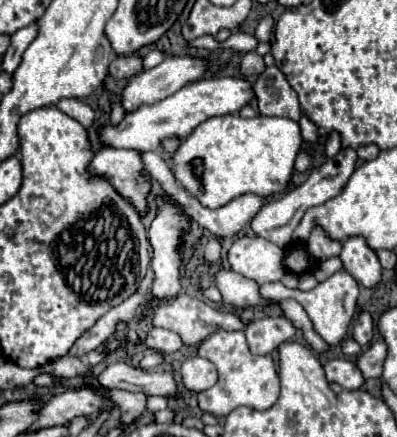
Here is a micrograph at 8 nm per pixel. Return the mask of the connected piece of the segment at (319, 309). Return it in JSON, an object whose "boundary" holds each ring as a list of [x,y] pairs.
{"boundary":[[[344,270],[336,272],[334,276],[330,276],[326,282],[318,284],[314,290],[302,292],[302,290],[288,290],[282,282],[268,282],[260,286],[260,292],[264,298],[270,300],[280,300],[280,298],[294,298],[296,302],[300,302],[304,306],[304,310],[308,312],[314,330],[330,344],[330,346],[338,346],[344,342],[350,322],[354,318],[354,310],[356,310],[356,298],[358,298],[358,282]]]}

